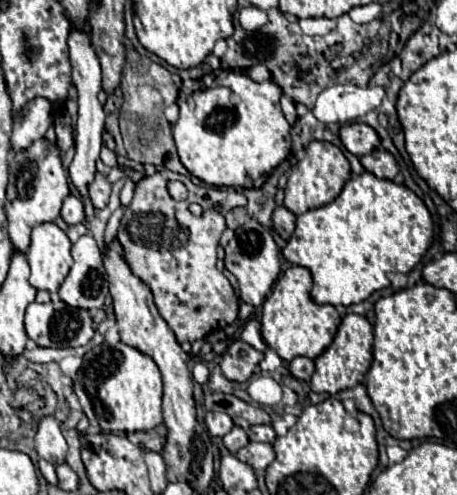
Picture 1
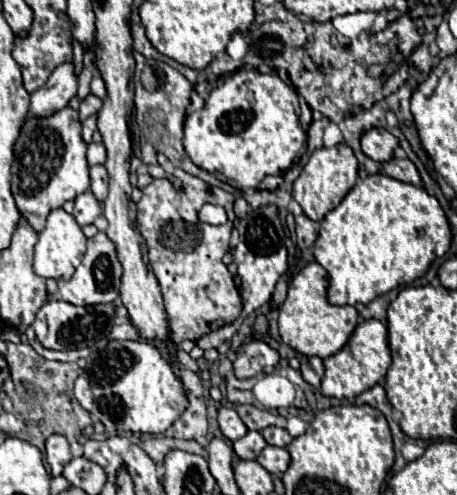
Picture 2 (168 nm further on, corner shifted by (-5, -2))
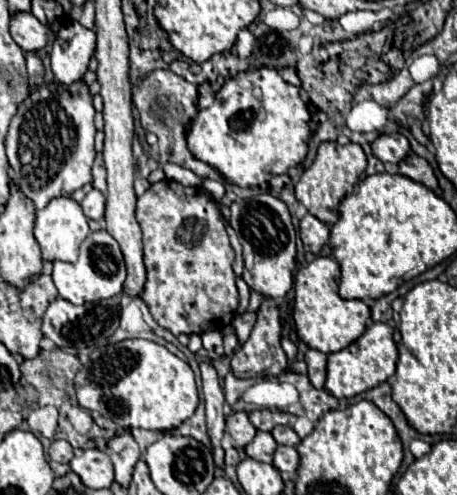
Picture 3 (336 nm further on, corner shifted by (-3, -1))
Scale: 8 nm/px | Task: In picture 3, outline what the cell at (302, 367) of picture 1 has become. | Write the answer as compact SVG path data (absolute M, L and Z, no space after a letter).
M309 350L305 354L305 362L309 368L309 380L315 388L325 386L325 374L327 374L327 356L319 350Z

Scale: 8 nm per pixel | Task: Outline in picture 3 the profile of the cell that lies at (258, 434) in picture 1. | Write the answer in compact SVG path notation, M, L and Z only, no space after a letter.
M275 426L273 428L273 438L277 440L277 444L285 444L285 446L297 446L301 442L301 438L297 436L297 432L291 426Z

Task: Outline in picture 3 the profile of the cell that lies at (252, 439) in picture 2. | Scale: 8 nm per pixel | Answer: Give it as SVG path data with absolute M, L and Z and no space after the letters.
M257 432L257 436L245 448L245 452L247 452L247 456L251 456L251 458L255 458L259 462L271 462L275 448L277 448L277 442L271 436L271 432Z

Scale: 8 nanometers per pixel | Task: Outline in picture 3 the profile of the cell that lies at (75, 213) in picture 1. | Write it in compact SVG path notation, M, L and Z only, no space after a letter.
M91 190L83 200L81 200L81 206L83 206L83 212L87 218L93 218L93 220L101 220L103 214L105 214L105 196L99 192L99 190Z

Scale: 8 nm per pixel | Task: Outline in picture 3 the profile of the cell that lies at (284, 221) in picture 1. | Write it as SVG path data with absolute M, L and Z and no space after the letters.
M307 214L305 218L301 218L299 234L301 234L301 240L303 240L305 250L307 252L313 252L317 256L321 252L321 248L329 240L329 226L323 224L321 220L317 220L315 216Z

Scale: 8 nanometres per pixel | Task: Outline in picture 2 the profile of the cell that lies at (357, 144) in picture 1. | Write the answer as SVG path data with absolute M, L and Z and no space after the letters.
M369 129L361 135L361 149L367 157L377 163L385 163L393 157L393 149L397 147L397 139L387 129Z

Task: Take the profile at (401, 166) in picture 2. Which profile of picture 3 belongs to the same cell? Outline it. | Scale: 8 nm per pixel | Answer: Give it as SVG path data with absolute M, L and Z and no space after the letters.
M409 154L401 164L399 164L399 174L409 176L421 184L425 184L427 188L431 188L433 192L439 190L439 182L437 176L433 172L433 168L429 166L429 162L417 154Z

